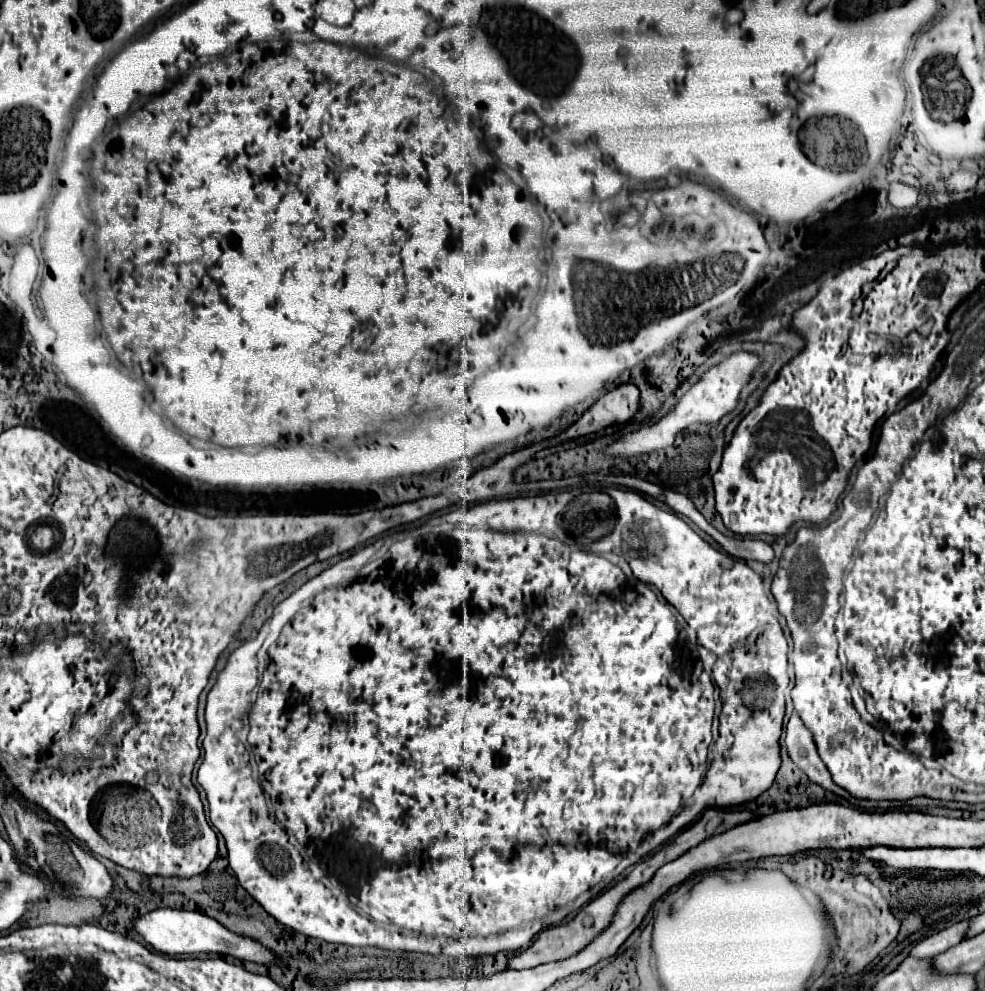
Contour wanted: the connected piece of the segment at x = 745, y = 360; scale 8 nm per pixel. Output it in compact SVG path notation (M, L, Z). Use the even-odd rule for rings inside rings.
M743 349L737 353L731 353L719 365L713 365L709 371L705 371L701 375L701 379L695 385L691 385L691 389L675 403L675 407L669 413L665 413L659 421L655 421L649 427L641 427L637 431L629 431L629 433L621 435L615 443L611 443L605 449L605 455L607 457L637 457L637 455L669 449L669 447L673 447L675 437L681 431L685 431L689 425L695 425L695 423L713 425L713 423L717 423L721 417L725 417L727 413L731 413L739 405L741 389L751 381L753 373L761 367L761 363L763 363L761 355L755 355L755 353L749 353Z

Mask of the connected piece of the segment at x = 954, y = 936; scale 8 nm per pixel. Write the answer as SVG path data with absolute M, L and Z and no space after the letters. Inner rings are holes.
M967 921L955 923L955 925L951 925L951 927L947 927L947 929L939 931L939 933L935 933L935 935L923 939L921 943L917 943L917 945L911 949L909 955L915 957L915 959L933 959L935 955L939 955L939 953L947 951L949 947L957 945L959 941L963 941L965 929L967 929Z

